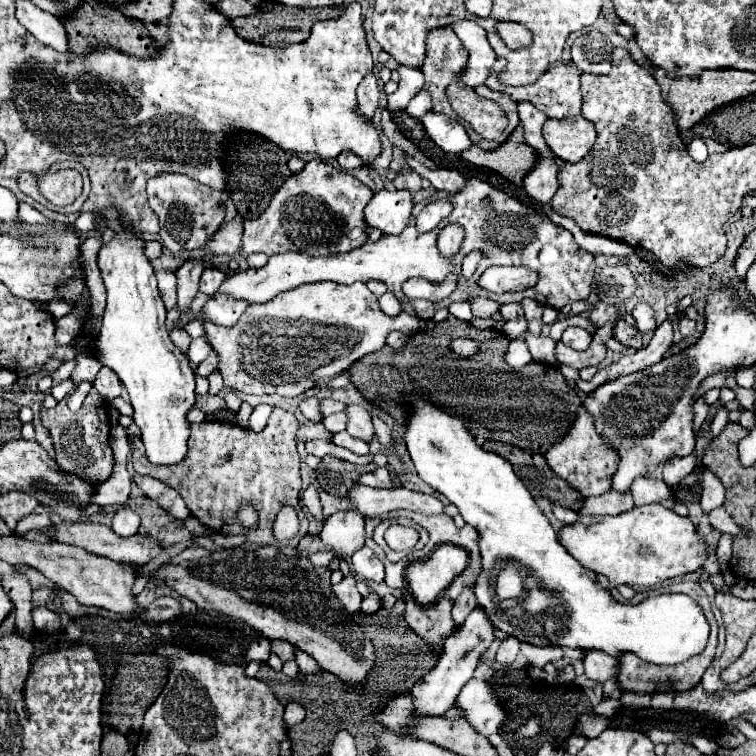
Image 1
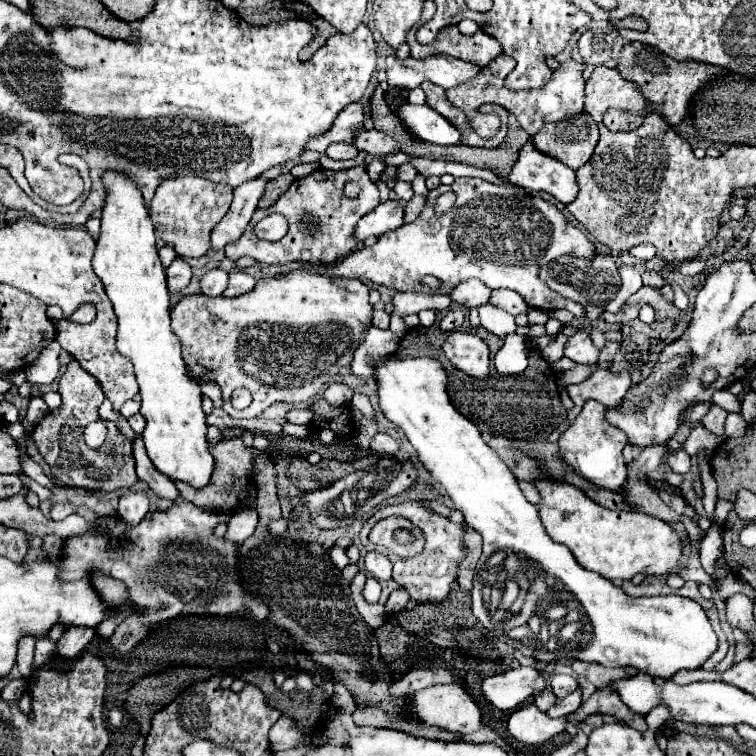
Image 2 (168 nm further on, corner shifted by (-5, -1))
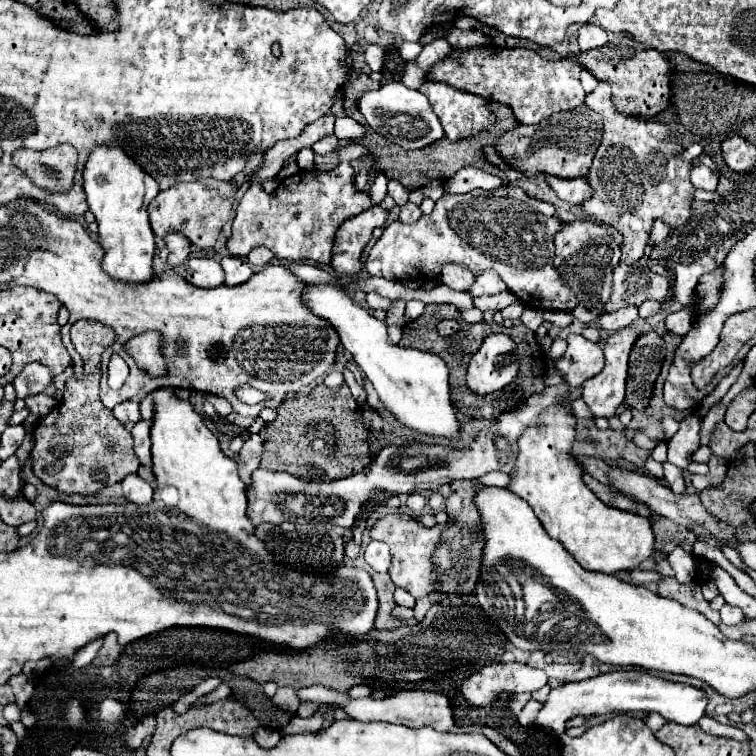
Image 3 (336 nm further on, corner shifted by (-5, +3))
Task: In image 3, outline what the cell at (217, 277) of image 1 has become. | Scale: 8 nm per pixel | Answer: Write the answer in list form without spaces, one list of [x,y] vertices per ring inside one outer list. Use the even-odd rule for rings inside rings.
[[[190,259],[186,279],[202,289],[214,289],[224,283],[224,271],[216,259]]]

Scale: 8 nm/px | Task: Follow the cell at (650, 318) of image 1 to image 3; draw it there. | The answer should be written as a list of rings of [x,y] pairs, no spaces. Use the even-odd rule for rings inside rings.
[[[624,307],[624,309],[620,309],[618,313],[604,313],[598,323],[600,323],[600,327],[602,327],[604,331],[614,333],[616,329],[630,325],[630,323],[634,323],[636,319],[638,319],[636,307]],[[622,311],[624,311],[624,313],[622,313]],[[628,311],[630,311],[630,315],[628,315]]]

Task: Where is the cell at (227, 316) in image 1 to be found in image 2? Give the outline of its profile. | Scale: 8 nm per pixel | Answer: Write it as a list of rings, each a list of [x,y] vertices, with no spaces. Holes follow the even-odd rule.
[[[234,269],[234,271],[230,271],[228,275],[230,275],[230,283],[228,283],[226,291],[224,291],[224,297],[244,295],[244,293],[252,291],[254,285],[256,285],[256,279],[254,279],[252,275],[244,273],[242,269]]]

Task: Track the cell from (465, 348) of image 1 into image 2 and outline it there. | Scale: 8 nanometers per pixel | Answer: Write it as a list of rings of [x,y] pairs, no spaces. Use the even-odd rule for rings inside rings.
[[[452,331],[442,347],[448,361],[472,379],[490,377],[490,359],[486,343],[470,333]]]

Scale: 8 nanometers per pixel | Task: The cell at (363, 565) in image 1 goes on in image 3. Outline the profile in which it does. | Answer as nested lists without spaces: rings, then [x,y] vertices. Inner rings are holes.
[[[370,541],[364,549],[364,559],[366,563],[378,571],[378,573],[386,573],[390,567],[390,551],[388,545],[384,545],[382,541]]]

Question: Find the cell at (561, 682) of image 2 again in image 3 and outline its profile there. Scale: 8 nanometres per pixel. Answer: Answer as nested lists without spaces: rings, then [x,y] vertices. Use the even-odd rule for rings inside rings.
[[[608,671],[598,677],[578,681],[578,683],[562,683],[552,689],[546,699],[542,711],[536,717],[536,725],[542,729],[550,729],[556,735],[564,733],[564,723],[576,715],[608,715],[608,713],[628,713],[628,711],[646,711],[660,713],[666,721],[676,721],[680,725],[696,725],[700,717],[704,717],[708,707],[706,691],[662,679],[648,671]]]

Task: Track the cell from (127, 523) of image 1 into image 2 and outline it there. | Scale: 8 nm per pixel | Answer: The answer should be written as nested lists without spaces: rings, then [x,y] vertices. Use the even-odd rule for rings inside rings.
[[[124,493],[120,497],[120,507],[118,507],[118,517],[126,521],[128,525],[138,525],[138,521],[144,519],[144,515],[150,511],[148,507],[148,495],[146,493]]]

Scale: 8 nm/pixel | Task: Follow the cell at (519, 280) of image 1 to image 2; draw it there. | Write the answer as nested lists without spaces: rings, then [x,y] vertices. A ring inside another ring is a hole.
[[[596,253],[594,259],[580,259],[580,257],[572,257],[572,255],[562,255],[562,257],[554,259],[552,263],[544,265],[544,269],[540,269],[540,277],[548,283],[550,289],[560,293],[562,297],[580,303],[586,311],[586,319],[590,319],[590,321],[598,319],[602,315],[604,307],[620,291],[618,267],[616,267],[614,257],[610,253]]]

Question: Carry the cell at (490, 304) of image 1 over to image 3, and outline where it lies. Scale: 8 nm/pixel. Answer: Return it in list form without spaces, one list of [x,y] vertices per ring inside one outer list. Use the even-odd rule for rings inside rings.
[[[446,265],[440,275],[440,283],[448,285],[454,291],[470,291],[474,279],[476,277],[468,269],[462,269],[460,265]]]

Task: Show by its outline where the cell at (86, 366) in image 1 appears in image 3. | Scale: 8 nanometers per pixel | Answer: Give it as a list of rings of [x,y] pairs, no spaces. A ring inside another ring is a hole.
[[[76,321],[70,329],[71,341],[84,359],[82,377],[72,375],[66,381],[64,401],[36,423],[32,469],[50,487],[64,493],[94,495],[106,485],[122,481],[126,475],[138,471],[140,461],[132,449],[132,435],[106,409],[98,397],[100,393],[100,355],[112,345],[112,329],[98,321]]]

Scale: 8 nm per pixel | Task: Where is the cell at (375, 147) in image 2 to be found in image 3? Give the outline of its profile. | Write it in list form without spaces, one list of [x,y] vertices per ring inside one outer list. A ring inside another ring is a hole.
[[[338,117],[336,127],[334,127],[334,135],[344,141],[360,141],[366,137],[366,129],[350,117]]]

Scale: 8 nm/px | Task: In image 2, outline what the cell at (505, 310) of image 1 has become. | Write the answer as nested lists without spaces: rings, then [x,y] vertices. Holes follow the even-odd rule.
[[[498,289],[498,291],[492,291],[490,295],[490,303],[508,311],[510,315],[518,315],[518,313],[526,313],[526,305],[522,301],[520,295],[516,295],[514,291],[510,289]]]

